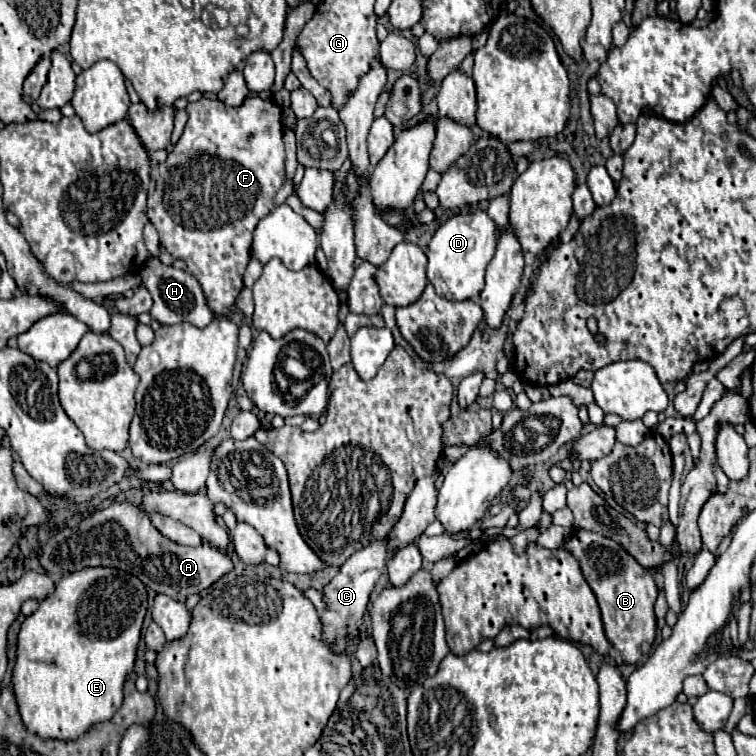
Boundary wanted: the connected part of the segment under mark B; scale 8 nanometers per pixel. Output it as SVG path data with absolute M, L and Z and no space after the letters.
M576 529L572 537L562 545L562 549L570 551L578 559L582 575L594 591L608 641L620 651L624 663L638 663L652 651L656 637L654 601L658 589L654 585L652 573L642 567L626 549L622 549L620 543L614 543L614 539L606 539L604 535L598 535L594 531Z

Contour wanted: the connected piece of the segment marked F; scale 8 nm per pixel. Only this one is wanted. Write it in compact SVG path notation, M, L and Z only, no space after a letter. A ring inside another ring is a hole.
M252 95L238 107L226 107L218 99L202 97L196 103L188 103L186 113L188 121L174 151L150 173L148 219L158 229L160 243L168 253L182 259L186 263L186 273L196 277L214 315L232 315L230 307L236 305L238 295L244 289L242 275L250 261L252 231L258 221L276 207L274 195L286 181L282 111L274 101Z

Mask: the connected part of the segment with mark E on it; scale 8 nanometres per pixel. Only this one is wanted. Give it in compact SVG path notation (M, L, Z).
M86 567L58 581L54 593L22 621L18 633L12 685L20 721L26 731L40 739L70 741L82 737L90 727L104 723L118 711L122 705L122 685L134 667L146 605L144 583L120 569Z

